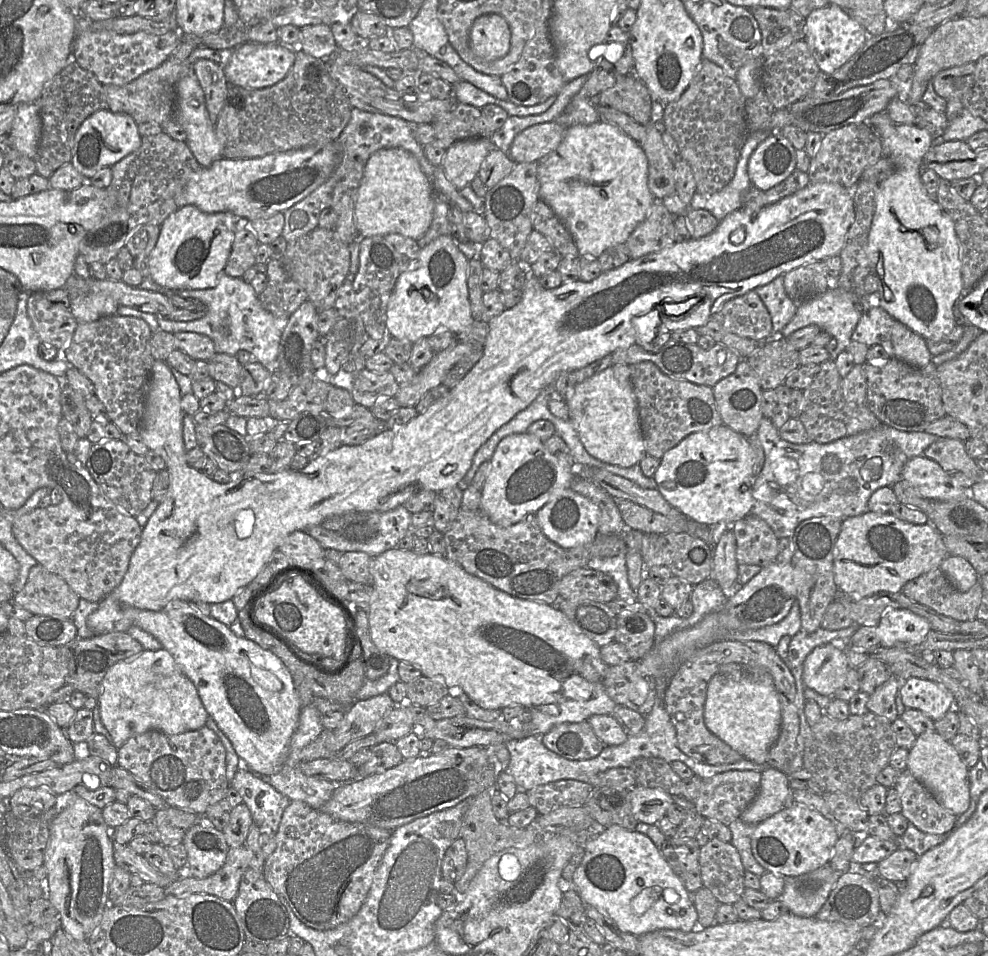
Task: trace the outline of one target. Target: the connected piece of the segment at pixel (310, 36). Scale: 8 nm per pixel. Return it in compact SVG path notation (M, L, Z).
M327 24L309 25L301 28L301 50L318 59L330 60L338 48Z

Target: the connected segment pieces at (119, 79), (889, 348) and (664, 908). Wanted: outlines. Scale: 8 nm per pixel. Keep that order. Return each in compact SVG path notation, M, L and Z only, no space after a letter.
M80 14L76 20L73 58L83 69L91 72L102 85L123 86L144 73L159 67L182 42L180 31L163 35L147 32L121 35L108 30L92 30L89 18Z
M878 292L857 296L859 298L859 302L863 305L863 313L852 333L851 339L853 341L864 343L868 347L881 345L891 358L896 358L894 356L894 349L891 342L891 334L893 324L897 320L891 317L883 308L880 307Z
M611 825L592 835L572 883L586 905L602 908L617 927L634 936L661 929L693 931L697 911L688 892L653 841L636 830Z

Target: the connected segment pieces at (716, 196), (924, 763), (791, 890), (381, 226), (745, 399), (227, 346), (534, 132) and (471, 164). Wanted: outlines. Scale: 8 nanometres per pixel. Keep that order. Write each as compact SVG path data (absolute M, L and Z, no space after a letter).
M770 130L749 132L741 148L732 180L716 193L706 194L696 191L691 199L690 209L705 209L719 221L731 212L741 209L744 197L752 186L748 175L750 156L757 146L772 134L774 133Z
M935 730L917 736L913 747L909 750L906 769L935 796L945 809L956 816L968 809L970 804L969 769L951 742Z
M829 864L802 876L787 877L780 900L792 914L812 918L817 915L839 878Z
M388 148L370 156L355 203L355 223L361 238L400 234L417 241L429 229L433 209L433 190L411 153L401 148Z
M746 359L738 362L732 374L718 381L713 387L713 392L724 425L746 437L757 432L760 421L764 417L762 414L763 389L756 372Z
M224 272L220 273L218 284L214 288L197 290L174 290L162 287L150 277L144 278L142 289L165 294L168 297L174 294L182 298L194 298L201 301L207 308L206 314L197 320L174 321L167 317L145 313L128 306L119 306L117 313L121 316L133 316L143 319L149 326L152 334L159 330L176 334L179 332L194 332L208 336L214 342L216 353L236 355L245 350L253 354L272 374L279 370L279 346L281 336L288 323L286 317L277 317L267 312L261 306L258 295L251 284L242 278L233 278Z
M555 120L528 127L514 138L509 156L515 163L538 162L558 148L566 130Z
M489 138L457 141L446 150L442 170L447 179L460 191L471 184L478 175L482 162L494 149L496 146Z

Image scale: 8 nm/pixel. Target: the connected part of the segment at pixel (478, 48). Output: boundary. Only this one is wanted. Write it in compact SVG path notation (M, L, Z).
M499 14L478 17L470 30L470 46L476 56L487 61L504 57L511 46L507 21Z

